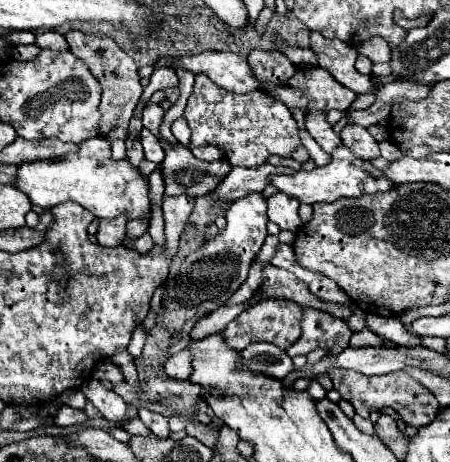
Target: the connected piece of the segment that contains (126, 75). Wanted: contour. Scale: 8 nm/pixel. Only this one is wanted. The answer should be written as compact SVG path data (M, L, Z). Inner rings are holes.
M69 31L65 35L65 39L71 47L71 53L89 65L89 71L93 71L95 79L99 79L99 83L103 87L101 137L107 139L109 143L115 139L125 139L133 109L137 107L137 101L139 101L141 91L143 91L143 87L139 83L135 61L107 35L91 35L91 33L83 33L83 31Z

